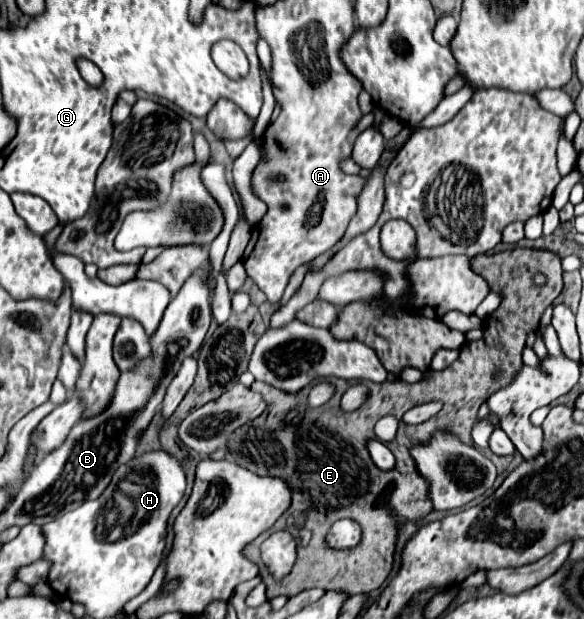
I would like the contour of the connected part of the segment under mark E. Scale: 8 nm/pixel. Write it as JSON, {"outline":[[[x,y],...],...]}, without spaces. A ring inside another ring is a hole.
{"outline":[[[513,249],[495,255],[473,257],[471,269],[487,281],[491,291],[501,293],[503,301],[495,313],[483,321],[483,339],[465,343],[451,367],[443,371],[427,369],[423,379],[417,383],[405,383],[401,379],[371,383],[371,395],[367,403],[353,413],[345,413],[339,407],[341,395],[351,387],[347,379],[333,377],[331,383],[337,385],[337,393],[329,403],[315,409],[307,405],[311,385],[297,393],[287,393],[259,381],[251,385],[255,391],[267,397],[267,413],[243,425],[243,429],[237,429],[229,437],[227,447],[231,451],[231,461],[259,475],[283,477],[291,487],[293,503],[287,513],[283,513],[283,517],[271,527],[273,531],[297,533],[301,527],[313,531],[309,545],[297,547],[297,561],[291,573],[281,581],[277,581],[267,571],[259,555],[259,545],[271,535],[271,531],[265,531],[247,547],[245,553],[259,565],[269,599],[277,595],[291,597],[311,587],[321,587],[325,591],[343,589],[349,595],[379,589],[393,569],[399,527],[405,521],[423,519],[433,511],[433,503],[429,499],[429,481],[419,475],[409,449],[415,445],[427,445],[427,441],[431,441],[437,431],[453,433],[459,441],[473,445],[471,429],[479,421],[479,407],[491,397],[491,393],[503,387],[505,377],[515,381],[519,369],[523,367],[521,353],[525,349],[527,333],[539,327],[539,319],[545,311],[545,295],[557,295],[557,289],[563,285],[561,259],[551,251]],[[537,271],[545,273],[549,279],[541,289],[531,287],[531,277]],[[495,371],[503,371],[503,375],[493,379]],[[429,401],[443,403],[443,409],[435,417],[421,425],[405,425],[401,421],[405,411]],[[385,415],[395,415],[399,419],[397,437],[389,447],[397,457],[393,471],[377,469],[367,451],[367,441],[375,439],[373,427]],[[339,519],[353,519],[361,525],[361,543],[355,549],[331,549],[327,545],[329,529]]]}

